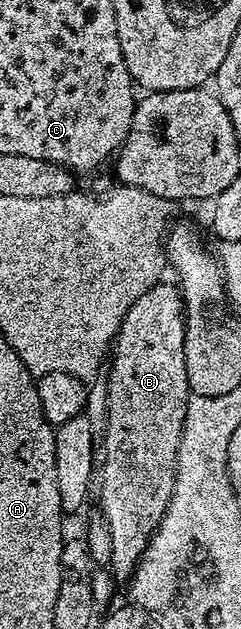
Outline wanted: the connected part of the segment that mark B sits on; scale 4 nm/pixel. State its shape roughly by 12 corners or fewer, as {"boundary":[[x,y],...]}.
{"boundary":[[161,280],[110,351],[98,462],[111,573],[176,491],[186,311]]}

